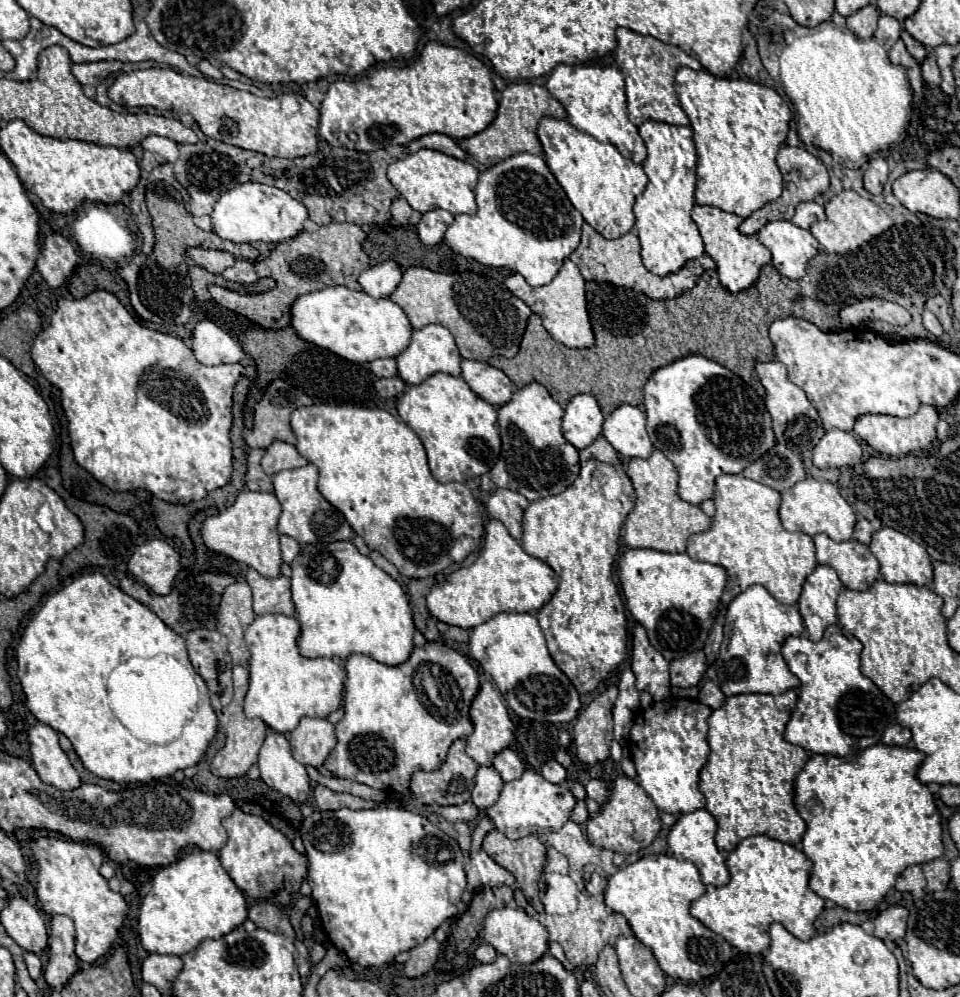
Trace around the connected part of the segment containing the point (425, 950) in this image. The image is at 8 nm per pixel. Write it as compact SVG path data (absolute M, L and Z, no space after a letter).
M430 936L424 944L418 944L410 950L410 958L404 964L404 974L408 978L416 978L416 976L426 974L434 966L436 956L438 956L438 942L436 942L436 938Z

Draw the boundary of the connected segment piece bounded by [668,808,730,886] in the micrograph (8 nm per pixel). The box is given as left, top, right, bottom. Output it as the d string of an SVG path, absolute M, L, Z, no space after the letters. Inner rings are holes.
M704 808L696 810L696 812L690 812L690 814L682 814L676 824L672 826L670 834L668 834L668 848L672 852L674 858L678 860L688 860L692 864L696 864L700 876L702 876L702 882L708 886L724 886L728 880L730 880L730 874L728 874L728 868L724 864L724 858L722 854L718 852L716 844L714 844L714 834L716 834L716 820L712 818L712 814Z

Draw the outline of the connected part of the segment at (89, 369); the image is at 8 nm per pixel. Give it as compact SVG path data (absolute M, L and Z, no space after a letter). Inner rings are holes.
M104 290L78 300L58 300L48 328L32 344L32 360L62 394L74 460L100 484L116 492L144 488L170 504L188 504L228 482L232 390L244 370L240 364L200 364L184 340L144 328L114 294Z

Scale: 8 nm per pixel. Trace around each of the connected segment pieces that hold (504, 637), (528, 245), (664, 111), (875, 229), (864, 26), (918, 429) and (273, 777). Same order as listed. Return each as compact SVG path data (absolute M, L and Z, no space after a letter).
M500 612L496 616L492 616L488 622L470 630L468 648L470 648L470 656L482 666L484 674L488 674L496 682L496 686L502 692L502 696L506 698L508 706L520 718L528 718L528 720L536 720L536 722L552 722L552 724L570 722L576 718L578 708L580 708L580 696L578 696L576 688L572 686L572 682L566 678L566 674L550 658L544 634L538 626L538 620L532 614Z
M522 152L484 170L476 186L476 204L476 214L454 216L454 224L448 230L440 218L453 216L448 211L446 215L434 210L422 214L416 226L422 244L434 246L444 238L454 252L474 258L484 266L510 268L522 274L530 286L548 284L562 266L562 260L580 244L584 218L572 206L542 156Z
M628 28L616 30L617 47L615 50L615 64L624 74L626 80L626 97L628 118L632 124L640 126L646 120L658 120L676 126L688 126L688 116L676 102L674 92L674 74L680 66L688 66L694 70L702 70L702 64L688 56L682 48L664 44L652 36L640 36Z
M842 190L840 194L836 194L828 204L826 204L826 220L824 222L816 222L812 224L810 232L814 234L814 238L822 244L822 248L826 252L838 252L838 254L846 254L856 250L858 246L862 246L864 242L868 242L870 238L882 234L884 230L888 230L892 226L892 218L872 200L866 200L862 196L858 196L852 190Z
M870 4L870 6L858 10L856 14L848 16L846 24L858 38L872 38L876 32L876 26L878 26L878 16L880 16L878 8L874 4Z
M922 406L914 416L908 418L894 418L894 416L882 416L882 414L864 414L854 422L854 434L858 434L866 444L870 444L874 450L878 450L884 456L904 456L912 454L916 450L928 448L936 438L936 422L938 412L934 406Z
M268 732L266 734L266 740L264 740L264 744L260 748L260 756L258 756L258 768L260 768L260 778L272 790L288 796L290 800L294 800L298 804L302 804L302 802L308 800L312 788L310 788L310 780L308 780L306 768L304 768L304 764L300 764L300 762L296 762L292 758L290 744L288 744L288 740L286 740L284 734L280 734L280 732Z

